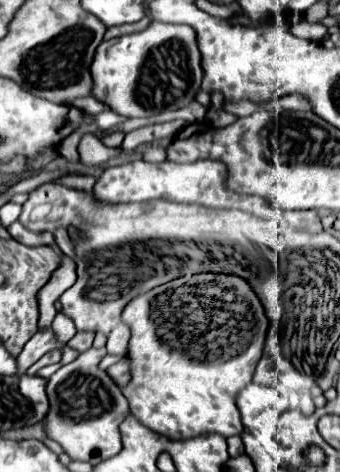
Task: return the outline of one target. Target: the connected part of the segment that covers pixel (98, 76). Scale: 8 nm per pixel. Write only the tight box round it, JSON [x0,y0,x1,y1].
[91,20,203,118]

